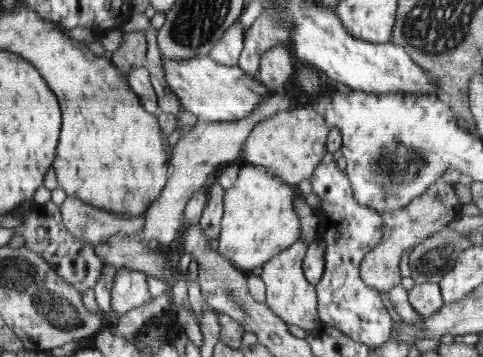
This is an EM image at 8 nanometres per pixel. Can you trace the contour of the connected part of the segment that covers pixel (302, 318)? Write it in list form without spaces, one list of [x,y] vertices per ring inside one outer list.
[[[301,244],[290,246],[272,256],[262,266],[262,281],[266,287],[265,303],[284,320],[286,325],[297,326],[308,332],[316,329],[322,323],[318,316],[318,301],[315,286],[306,280],[302,265],[306,247]]]

